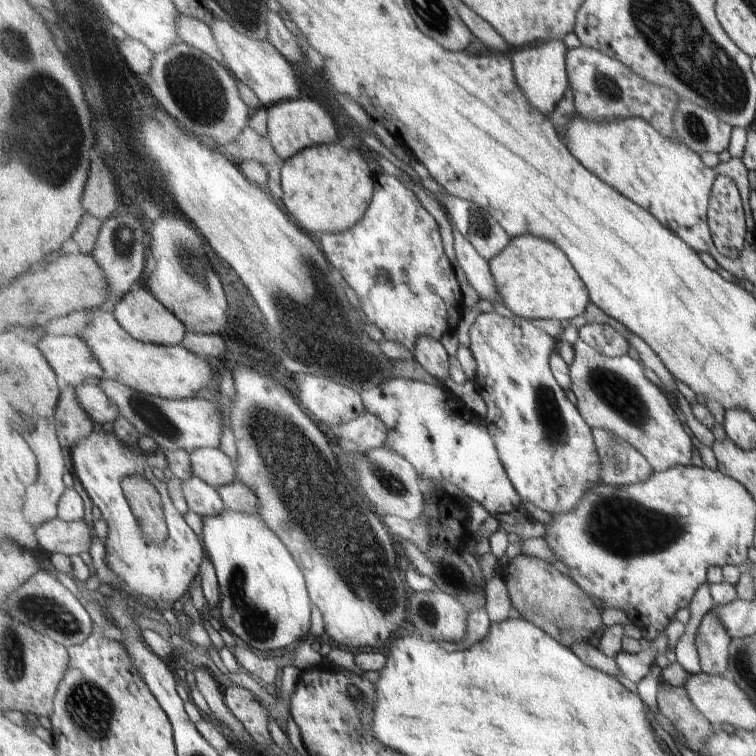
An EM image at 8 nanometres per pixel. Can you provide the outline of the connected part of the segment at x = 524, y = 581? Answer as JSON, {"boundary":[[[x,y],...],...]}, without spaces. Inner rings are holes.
{"boundary":[[[520,554],[508,562],[504,580],[513,607],[520,617],[540,627],[559,643],[571,647],[577,642],[590,642],[598,638],[597,630],[603,624],[602,610],[589,600],[581,586],[569,575],[559,572],[553,564],[535,556]]]}

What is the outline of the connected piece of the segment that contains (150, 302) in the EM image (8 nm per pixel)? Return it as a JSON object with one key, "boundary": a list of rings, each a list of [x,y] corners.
{"boundary":[[[141,288],[137,292],[125,294],[113,311],[121,326],[125,328],[136,340],[151,342],[151,344],[163,344],[166,346],[178,346],[184,343],[187,334],[185,324],[163,302],[147,288]]]}

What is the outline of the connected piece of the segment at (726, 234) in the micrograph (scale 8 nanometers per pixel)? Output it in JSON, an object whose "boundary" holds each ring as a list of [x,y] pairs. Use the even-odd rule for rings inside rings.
{"boundary":[[[722,175],[713,186],[709,202],[708,222],[713,241],[720,254],[730,258],[743,255],[748,236],[739,190],[733,178]]]}

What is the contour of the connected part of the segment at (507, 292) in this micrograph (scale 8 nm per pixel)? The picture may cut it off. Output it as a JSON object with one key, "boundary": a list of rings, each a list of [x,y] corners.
{"boundary":[[[533,234],[515,237],[509,247],[490,261],[491,272],[497,282],[497,294],[503,298],[503,305],[514,315],[528,319],[554,318],[565,325],[568,320],[585,315],[592,303],[588,287],[573,267],[567,254],[555,242],[539,238]]]}

